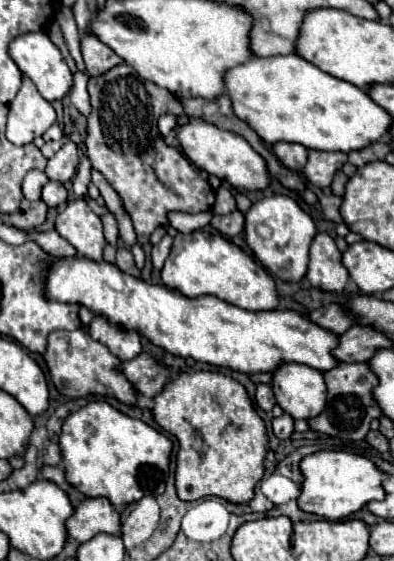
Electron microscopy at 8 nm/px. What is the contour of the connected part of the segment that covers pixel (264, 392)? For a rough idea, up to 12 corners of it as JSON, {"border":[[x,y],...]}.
{"border":[[259,383],[255,401],[265,413],[277,403],[271,385]]}

